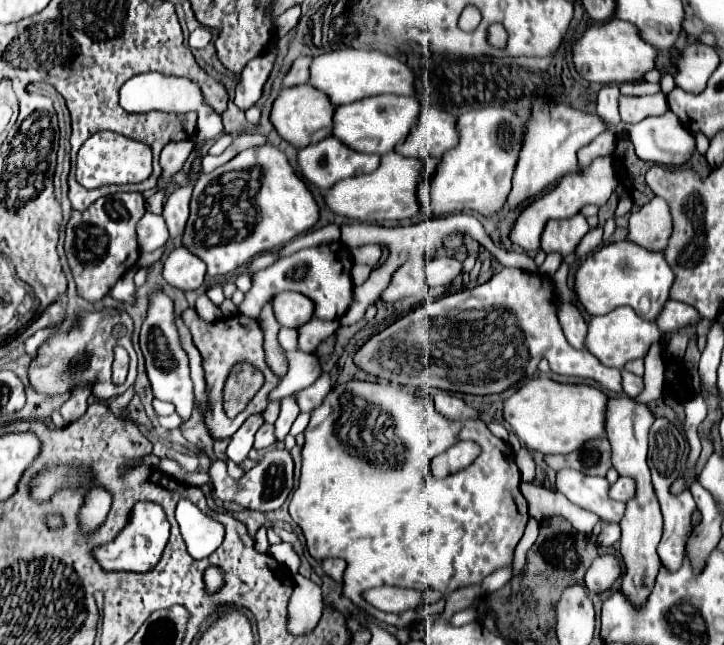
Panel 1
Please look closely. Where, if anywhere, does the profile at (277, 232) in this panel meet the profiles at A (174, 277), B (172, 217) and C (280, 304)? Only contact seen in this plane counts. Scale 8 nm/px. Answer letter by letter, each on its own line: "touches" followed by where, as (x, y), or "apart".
A: touches (198, 258)
B: touches (189, 211)
C: apart

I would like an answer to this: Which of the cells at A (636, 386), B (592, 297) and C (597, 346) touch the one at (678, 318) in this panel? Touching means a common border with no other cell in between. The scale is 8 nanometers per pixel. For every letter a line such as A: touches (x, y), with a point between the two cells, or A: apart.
A: apart
B: touches (660, 311)
C: touches (658, 328)

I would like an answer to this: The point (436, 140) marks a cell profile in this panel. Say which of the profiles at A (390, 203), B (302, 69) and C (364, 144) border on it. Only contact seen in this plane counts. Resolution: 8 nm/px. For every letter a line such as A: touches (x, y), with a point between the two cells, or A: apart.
A: touches (414, 157)
B: apart
C: touches (410, 129)

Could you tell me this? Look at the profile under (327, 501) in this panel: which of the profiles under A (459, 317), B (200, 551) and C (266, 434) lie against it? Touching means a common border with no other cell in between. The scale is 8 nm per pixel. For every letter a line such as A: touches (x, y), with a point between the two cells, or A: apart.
A: touches (385, 380)
B: apart
C: apart

